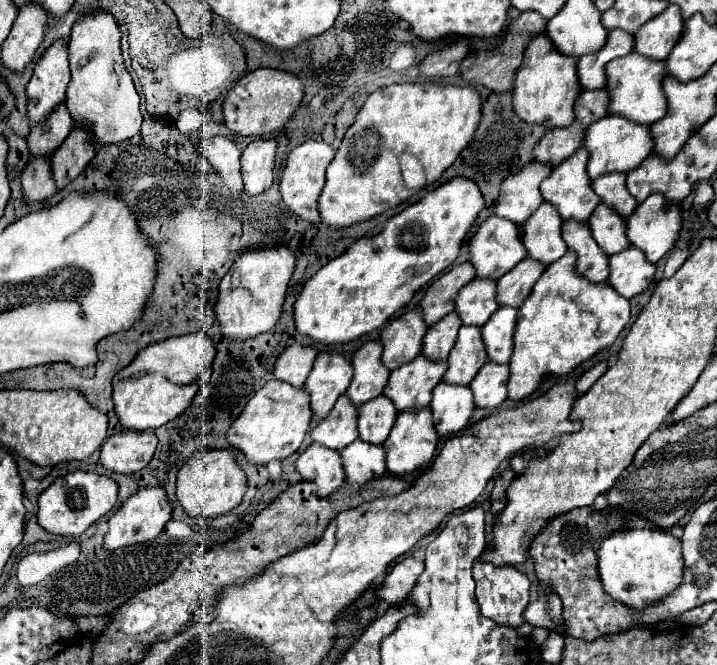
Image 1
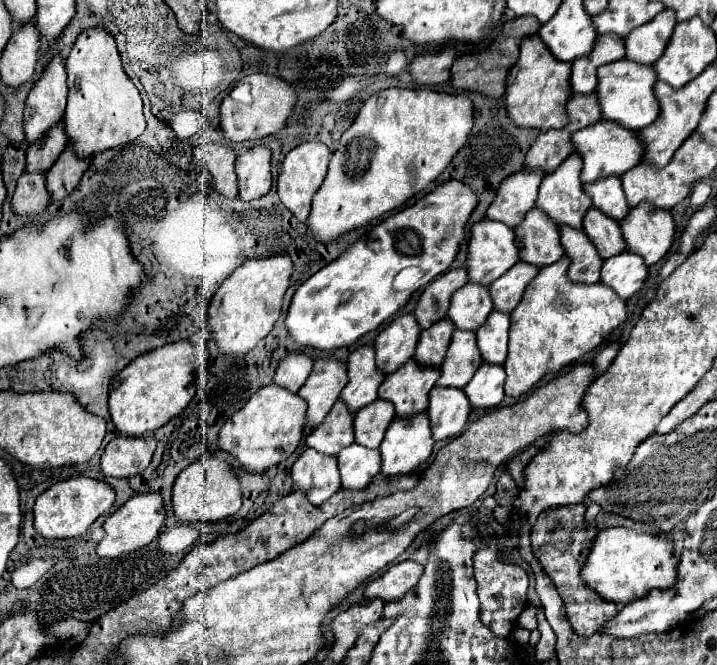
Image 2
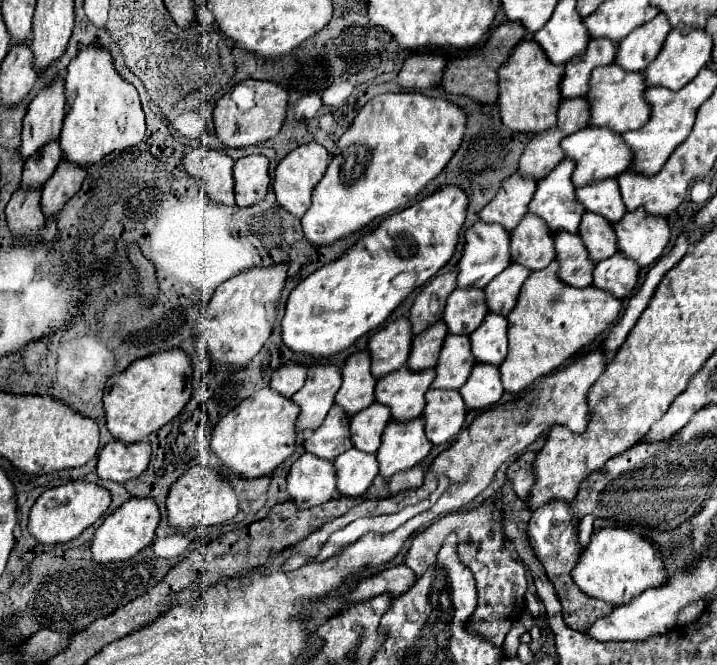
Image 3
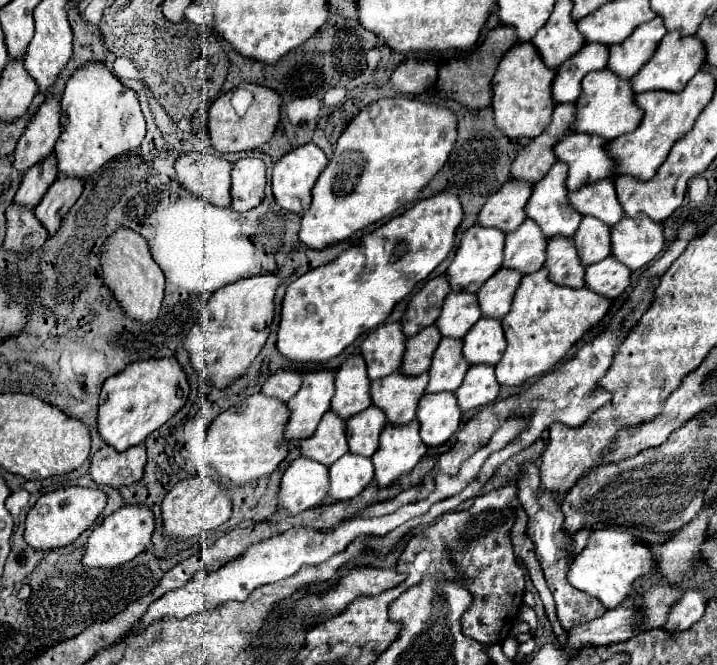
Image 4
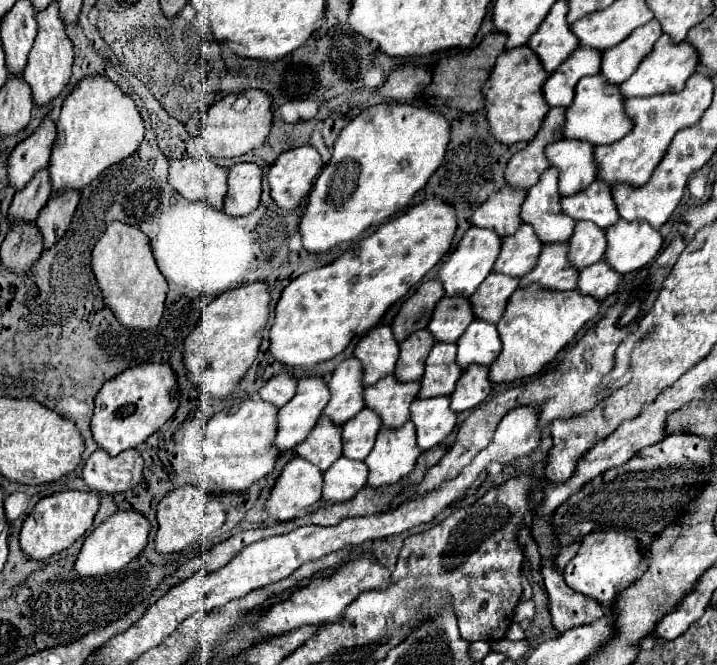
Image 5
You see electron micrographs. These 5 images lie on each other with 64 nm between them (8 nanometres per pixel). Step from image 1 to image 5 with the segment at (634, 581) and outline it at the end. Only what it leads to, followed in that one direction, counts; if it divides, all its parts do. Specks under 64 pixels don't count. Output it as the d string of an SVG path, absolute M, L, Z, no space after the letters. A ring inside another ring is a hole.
M594 530L582 538L576 556L568 562L564 570L564 580L574 592L590 596L598 600L604 608L608 608L622 590L626 590L634 580L642 576L644 570L646 560L642 548L638 546L638 540L634 540L634 537L623 530Z

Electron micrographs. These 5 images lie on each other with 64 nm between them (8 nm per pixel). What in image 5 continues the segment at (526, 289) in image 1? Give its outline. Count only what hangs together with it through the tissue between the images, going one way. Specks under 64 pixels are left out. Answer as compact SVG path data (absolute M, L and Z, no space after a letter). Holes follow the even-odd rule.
M490 274L484 284L468 298L474 310L474 318L484 320L488 324L496 324L506 308L508 298L518 288L518 278L502 276L502 274Z

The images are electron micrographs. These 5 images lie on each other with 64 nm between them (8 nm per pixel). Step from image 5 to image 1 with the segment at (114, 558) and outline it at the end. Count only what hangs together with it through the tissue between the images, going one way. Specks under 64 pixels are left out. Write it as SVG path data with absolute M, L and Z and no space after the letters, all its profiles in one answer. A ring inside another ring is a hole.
M140 488L134 496L130 496L120 508L118 512L114 512L108 520L108 534L104 538L104 550L108 552L114 552L118 548L126 548L126 546L132 546L132 544L142 544L142 542L148 542L152 540L154 536L158 536L166 522L170 520L170 512L172 512L172 506L166 498L166 492L162 488Z

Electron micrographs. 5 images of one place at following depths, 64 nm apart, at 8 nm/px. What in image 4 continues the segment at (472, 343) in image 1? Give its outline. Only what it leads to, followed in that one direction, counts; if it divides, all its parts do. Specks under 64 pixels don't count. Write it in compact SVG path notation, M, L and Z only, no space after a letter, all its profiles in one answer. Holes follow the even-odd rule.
M442 338L432 356L432 364L428 370L428 386L424 392L454 392L462 384L468 368L468 362L462 358L462 340Z

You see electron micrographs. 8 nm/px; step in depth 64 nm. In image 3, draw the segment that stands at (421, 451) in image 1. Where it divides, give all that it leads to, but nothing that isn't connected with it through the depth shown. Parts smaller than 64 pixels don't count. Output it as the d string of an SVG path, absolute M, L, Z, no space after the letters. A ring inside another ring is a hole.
M416 418L408 424L388 422L382 434L382 446L376 452L376 460L380 466L380 476L390 480L396 472L408 470L422 462L432 444L424 436L424 420Z

